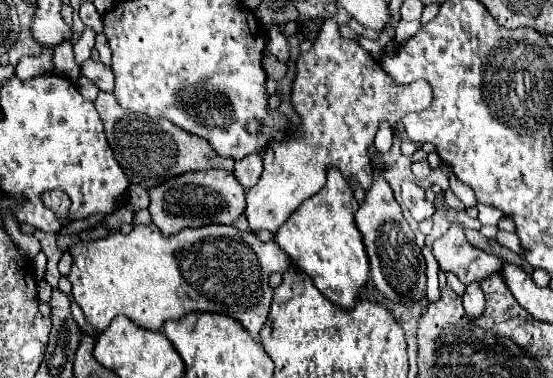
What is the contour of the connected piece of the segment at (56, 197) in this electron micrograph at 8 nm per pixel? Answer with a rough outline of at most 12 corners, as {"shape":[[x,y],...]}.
{"shape":[[60,190],[44,192],[42,202],[52,208],[62,226],[68,226],[70,220],[68,208],[70,200]]}

